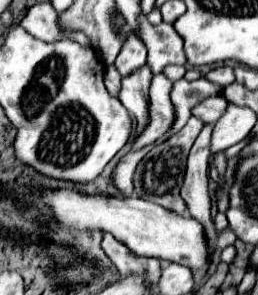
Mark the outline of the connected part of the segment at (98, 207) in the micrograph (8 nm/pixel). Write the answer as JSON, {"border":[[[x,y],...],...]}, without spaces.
{"border":[[[45,191],[43,201],[53,209],[55,219],[65,227],[75,227],[81,231],[99,229],[113,233],[121,243],[125,243],[133,253],[145,257],[167,259],[179,265],[199,271],[209,265],[209,245],[205,241],[205,231],[201,223],[193,217],[177,215],[157,203],[139,197],[105,197],[105,195],[81,195],[77,191]]]}

